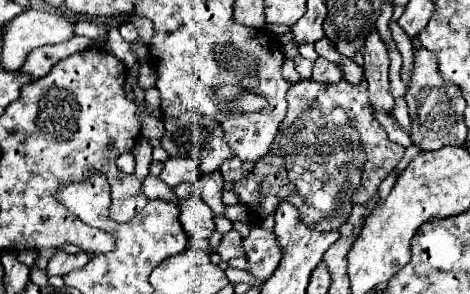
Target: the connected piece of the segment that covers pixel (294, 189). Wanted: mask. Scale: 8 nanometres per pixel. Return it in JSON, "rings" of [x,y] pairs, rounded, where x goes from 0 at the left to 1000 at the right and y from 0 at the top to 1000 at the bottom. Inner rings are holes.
{"rings":[[[668,272],[630,279],[609,320],[613,388],[591,435],[574,517],[540,558],[532,599],[494,626],[494,653],[511,673],[511,687],[536,707],[549,741],[566,741],[587,721],[600,680],[613,680],[634,707],[638,741],[647,741],[647,762],[660,776],[681,789],[719,782],[740,748],[753,694],[779,694],[800,667],[813,612],[860,531],[860,503],[838,483],[830,490],[817,435],[796,401],[779,306],[779,272],[770,272],[770,286],[740,286],[736,272],[715,286],[681,286]]]}

